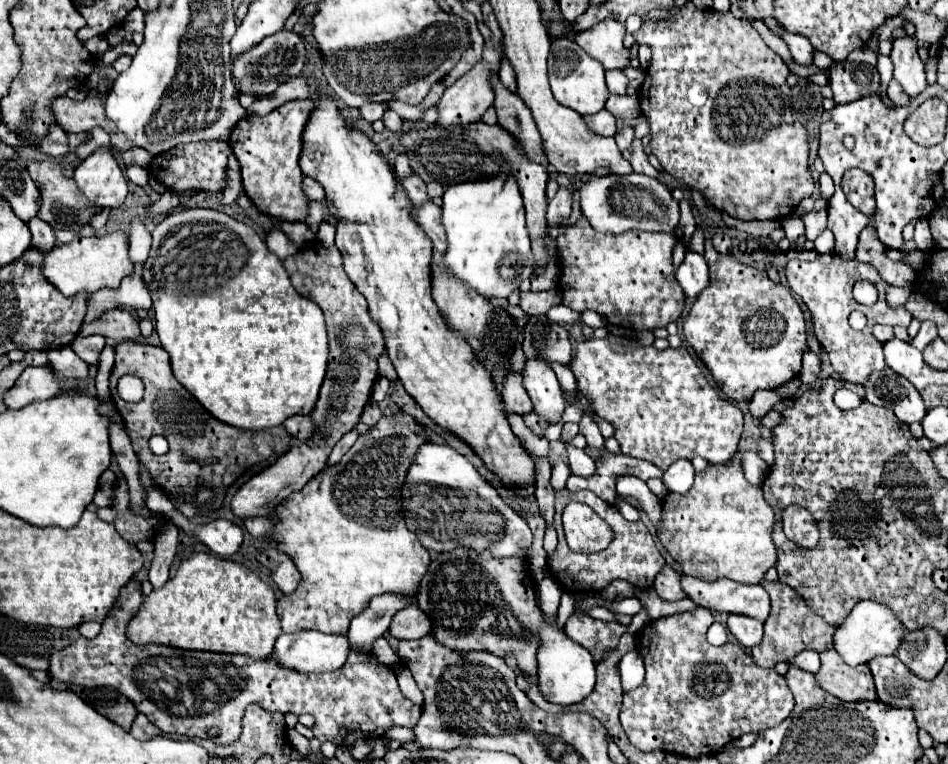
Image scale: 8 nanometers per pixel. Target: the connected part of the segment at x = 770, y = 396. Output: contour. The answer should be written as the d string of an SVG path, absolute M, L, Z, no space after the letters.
M759 390L759 392L755 392L755 396L751 398L749 411L755 418L761 418L761 416L765 416L771 408L775 408L777 404L781 404L783 400L787 400L787 398L781 396L777 390Z

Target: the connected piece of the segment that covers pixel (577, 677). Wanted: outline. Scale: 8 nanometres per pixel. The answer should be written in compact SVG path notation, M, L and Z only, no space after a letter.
M543 578L537 586L537 602L545 616L543 624L539 626L539 650L537 650L537 686L539 692L547 702L559 704L559 706L571 706L587 698L595 686L595 662L593 656L577 642L567 638L567 634L557 624L557 608L559 608L561 588L553 578Z

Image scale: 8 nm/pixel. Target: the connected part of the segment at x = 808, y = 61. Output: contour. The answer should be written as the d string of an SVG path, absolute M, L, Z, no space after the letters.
M783 32L783 40L787 42L791 54L793 54L793 60L801 66L811 66L813 64L813 56L815 56L815 50L811 46L811 42L799 34L791 34L791 32Z

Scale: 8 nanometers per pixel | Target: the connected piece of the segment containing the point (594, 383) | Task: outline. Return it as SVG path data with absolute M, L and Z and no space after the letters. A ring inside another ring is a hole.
M609 334L603 340L581 342L569 366L575 374L579 394L591 404L599 418L615 428L615 438L621 444L623 454L667 470L679 458L691 460L699 454L713 464L723 464L737 452L743 432L743 412L735 404L717 396L685 346L657 350L655 346L643 346L637 340Z

